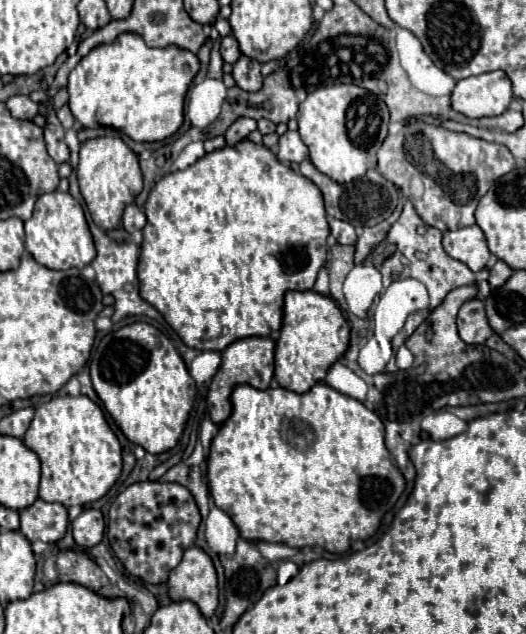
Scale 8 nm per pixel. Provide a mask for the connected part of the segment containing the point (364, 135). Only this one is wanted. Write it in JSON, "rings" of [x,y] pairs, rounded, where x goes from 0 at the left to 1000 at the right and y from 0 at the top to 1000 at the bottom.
{"rings":[[[641,132],[591,145],[568,167],[565,189],[595,262],[641,290],[656,290],[690,281],[698,268],[717,262],[717,240],[736,218],[740,174],[709,145],[671,132]]]}

